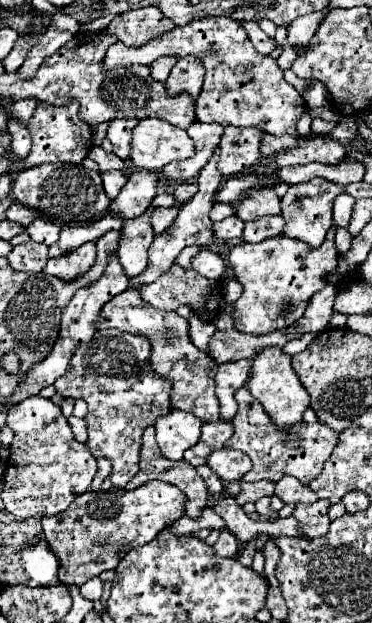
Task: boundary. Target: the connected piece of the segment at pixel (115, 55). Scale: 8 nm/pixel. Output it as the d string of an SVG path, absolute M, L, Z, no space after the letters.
M210 16L192 20L186 26L174 26L158 38L148 40L142 46L126 46L124 42L114 42L102 60L102 68L128 68L132 64L150 66L160 56L194 56L202 60L205 76L202 90L196 99L196 118L200 122L218 122L232 126L254 126L268 134L298 134L296 122L306 110L304 100L298 96L296 88L290 86L280 66L272 56L262 56L248 42L248 34L240 22L226 16Z

